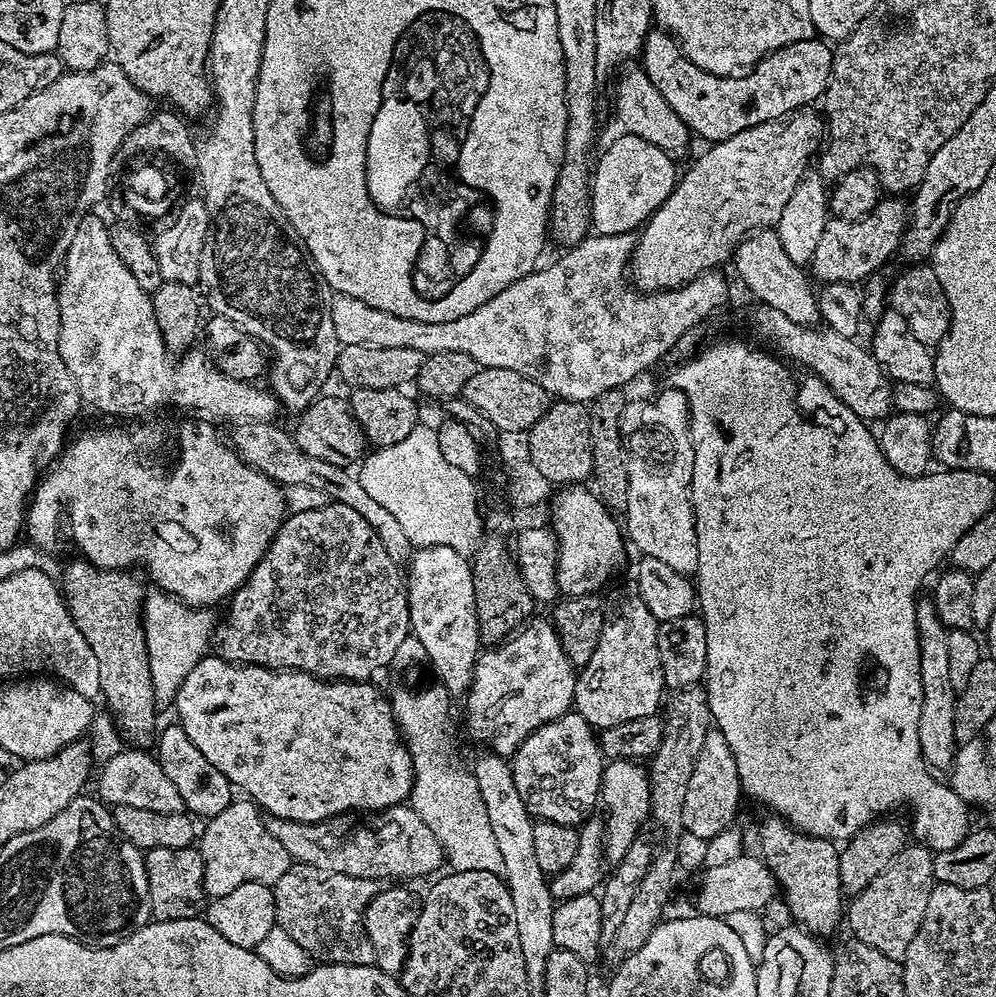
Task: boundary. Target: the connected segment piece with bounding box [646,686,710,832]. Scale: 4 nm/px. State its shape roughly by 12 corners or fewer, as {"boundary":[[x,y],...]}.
{"boundary":[[699,687],[663,713],[650,758],[651,823],[677,831],[690,770],[710,727]]}

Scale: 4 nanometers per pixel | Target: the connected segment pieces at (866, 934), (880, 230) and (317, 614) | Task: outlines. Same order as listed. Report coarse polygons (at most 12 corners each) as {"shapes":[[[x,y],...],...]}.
{"shapes":[[[905,846],[846,908],[853,937],[903,961],[934,887]],[[903,199],[829,219],[810,261],[821,285],[855,285],[897,252]],[[343,502],[291,513],[214,628],[234,664],[371,681],[408,589]]]}

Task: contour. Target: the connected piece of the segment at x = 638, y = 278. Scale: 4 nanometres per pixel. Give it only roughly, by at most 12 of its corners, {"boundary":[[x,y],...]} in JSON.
{"boundary":[[812,106],[705,147],[638,232],[674,290],[775,226],[817,155]]}

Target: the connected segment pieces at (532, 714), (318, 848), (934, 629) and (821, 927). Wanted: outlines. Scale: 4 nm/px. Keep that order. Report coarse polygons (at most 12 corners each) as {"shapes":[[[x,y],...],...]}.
{"shapes":[[[547,619],[481,651],[468,728],[511,758],[574,704]],[[407,803],[372,824],[276,818],[293,861],[387,881],[441,871],[446,848]],[[931,598],[916,601],[922,718],[918,742],[933,770],[958,751],[950,629]],[[772,814],[762,859],[799,927],[842,920],[841,849]]]}

